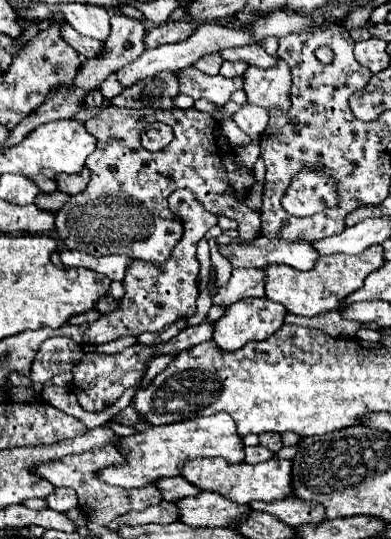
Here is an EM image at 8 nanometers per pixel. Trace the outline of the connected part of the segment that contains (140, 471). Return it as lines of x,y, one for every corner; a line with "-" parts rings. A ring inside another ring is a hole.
225,412
147,428
135,436
123,438
119,444
119,452
125,456
127,464
105,468
99,472
99,478
111,486
121,486
121,488
147,486
167,476
179,476
185,462
191,462
199,456
201,458
221,456
227,462
245,462
243,438
237,434
237,426
233,418

